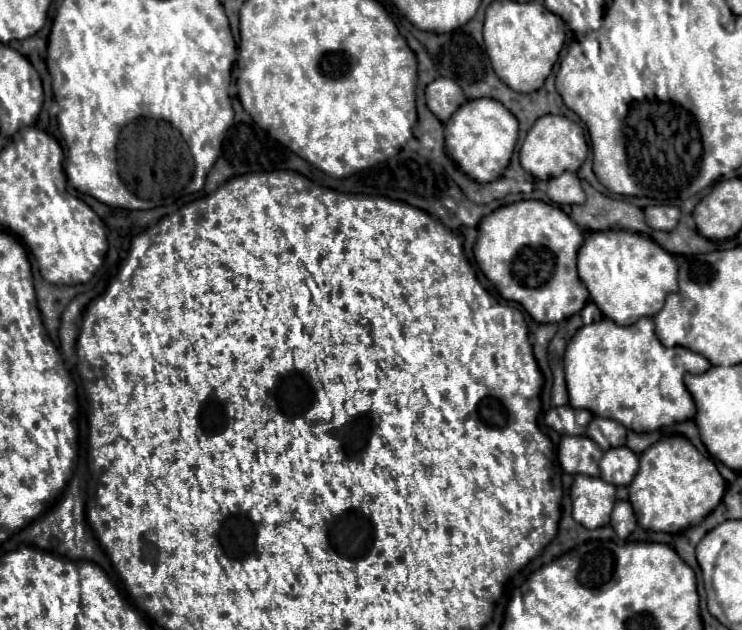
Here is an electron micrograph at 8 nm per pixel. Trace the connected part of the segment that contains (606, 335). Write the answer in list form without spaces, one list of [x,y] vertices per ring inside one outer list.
[[[643,317],[629,327],[621,327],[611,319],[581,327],[567,343],[563,365],[573,409],[589,409],[593,415],[619,421],[635,433],[651,433],[693,419],[695,403],[683,385],[683,375],[705,373],[711,367],[695,351],[661,345],[651,317]]]

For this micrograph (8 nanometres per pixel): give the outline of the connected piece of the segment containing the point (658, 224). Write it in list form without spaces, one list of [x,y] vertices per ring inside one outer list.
[[[653,205],[653,207],[647,207],[647,225],[651,229],[657,229],[657,231],[673,231],[677,227],[677,221],[679,221],[679,207],[673,207],[673,205]]]

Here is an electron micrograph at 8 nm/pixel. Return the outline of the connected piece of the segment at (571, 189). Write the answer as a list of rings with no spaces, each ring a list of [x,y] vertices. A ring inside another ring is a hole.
[[[561,173],[559,177],[549,179],[547,183],[547,197],[557,205],[573,205],[585,203],[585,193],[581,189],[579,177],[575,173]]]

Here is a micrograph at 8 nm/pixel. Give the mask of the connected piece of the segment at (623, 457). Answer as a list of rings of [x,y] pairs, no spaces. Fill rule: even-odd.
[[[615,447],[605,451],[601,463],[601,479],[613,485],[629,485],[639,469],[639,457],[629,447]]]

